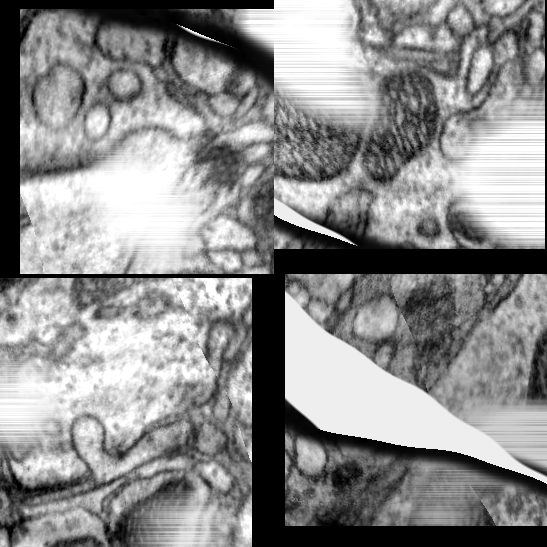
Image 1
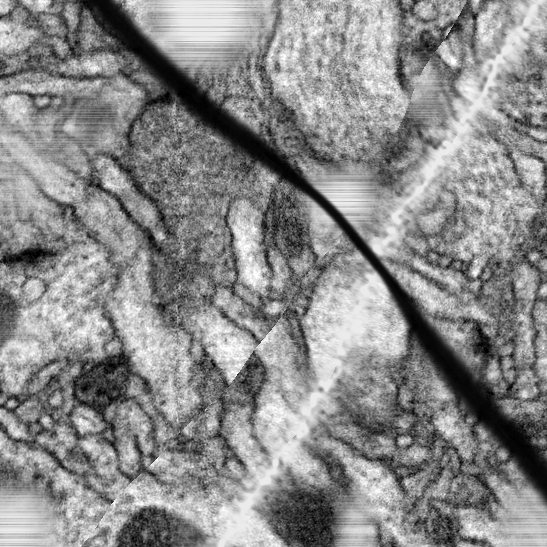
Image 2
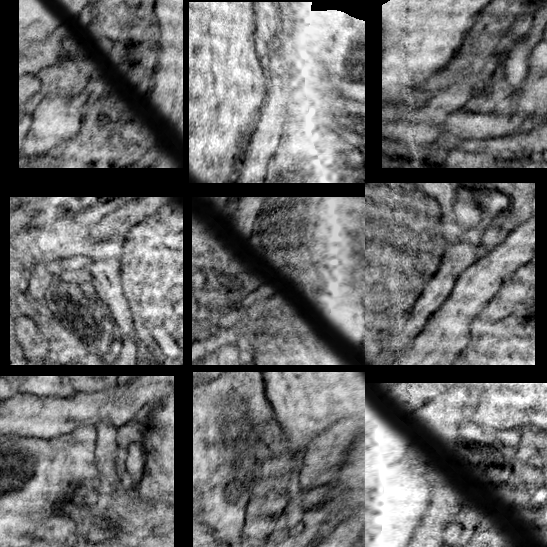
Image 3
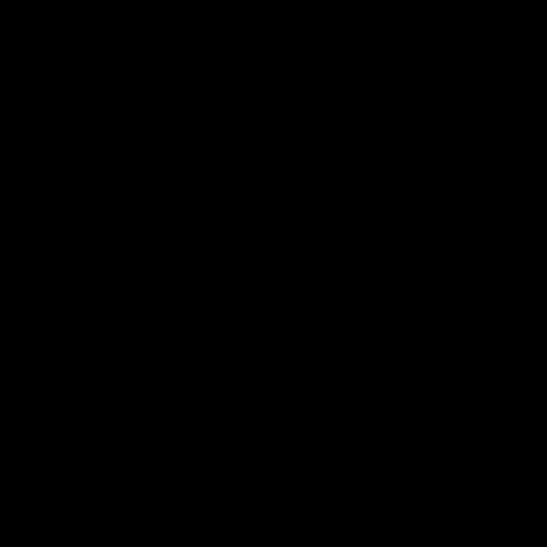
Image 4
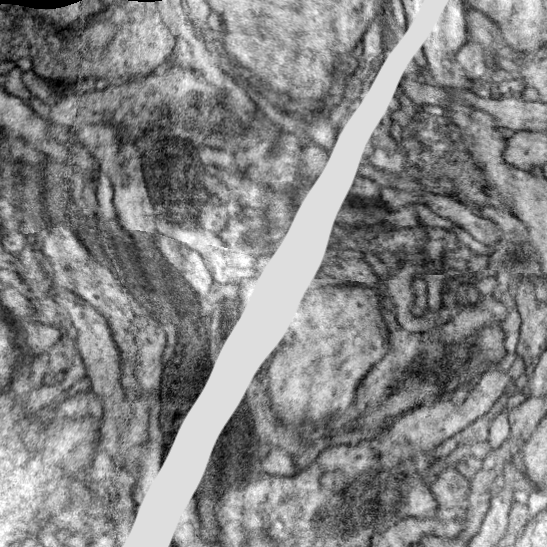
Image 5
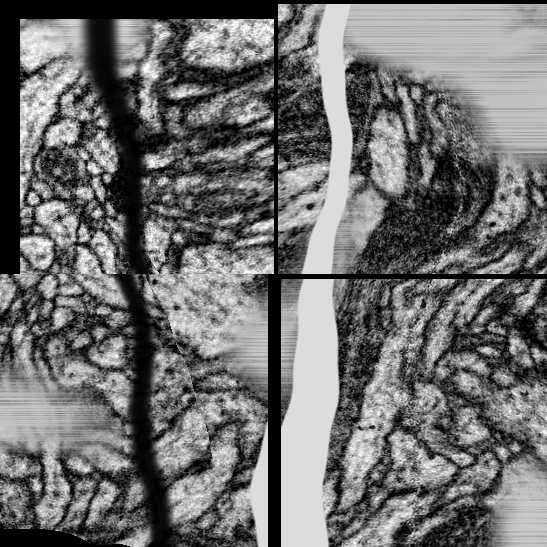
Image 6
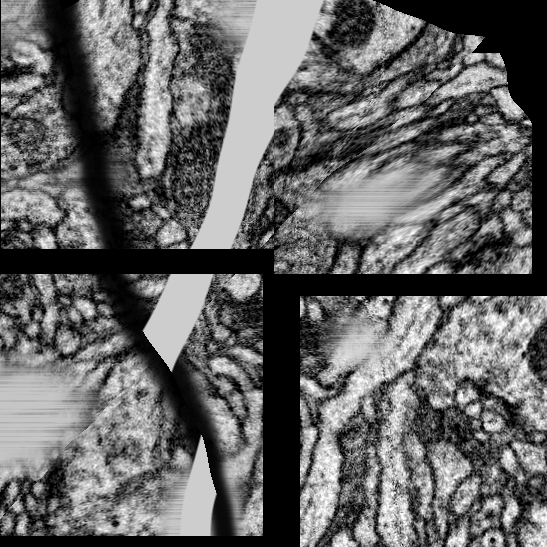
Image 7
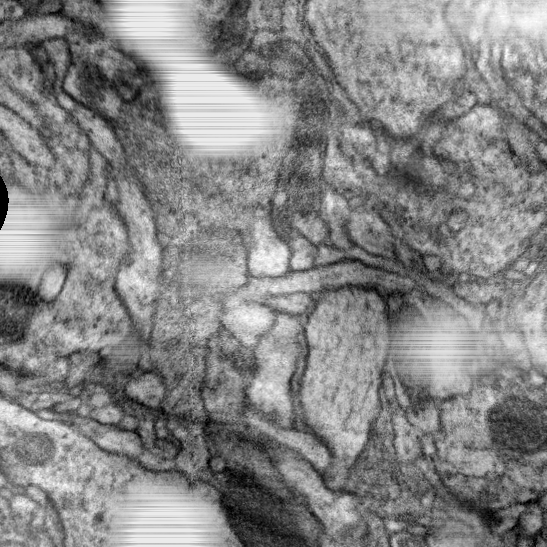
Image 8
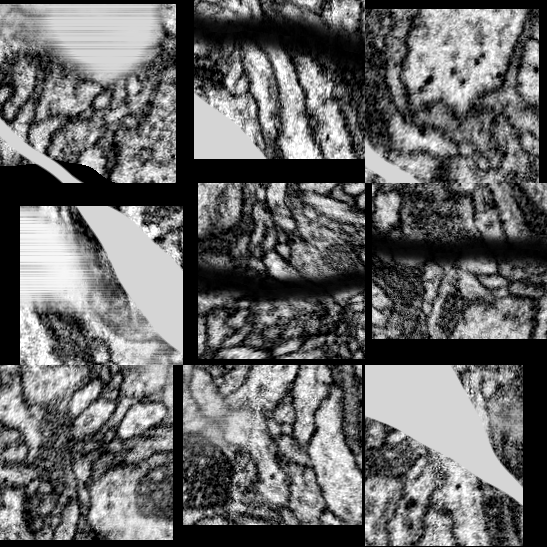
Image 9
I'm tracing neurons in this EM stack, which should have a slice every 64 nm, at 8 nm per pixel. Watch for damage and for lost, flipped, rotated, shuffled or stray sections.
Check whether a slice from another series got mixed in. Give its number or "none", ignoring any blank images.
1

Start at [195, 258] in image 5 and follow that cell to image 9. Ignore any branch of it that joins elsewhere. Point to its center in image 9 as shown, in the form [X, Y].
[432, 279]

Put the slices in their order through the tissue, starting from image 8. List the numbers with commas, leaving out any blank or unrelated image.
8, 2, 3, 7, 9, 6, 5

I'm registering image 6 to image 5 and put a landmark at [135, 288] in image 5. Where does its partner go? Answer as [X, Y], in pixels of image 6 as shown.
[433, 246]

